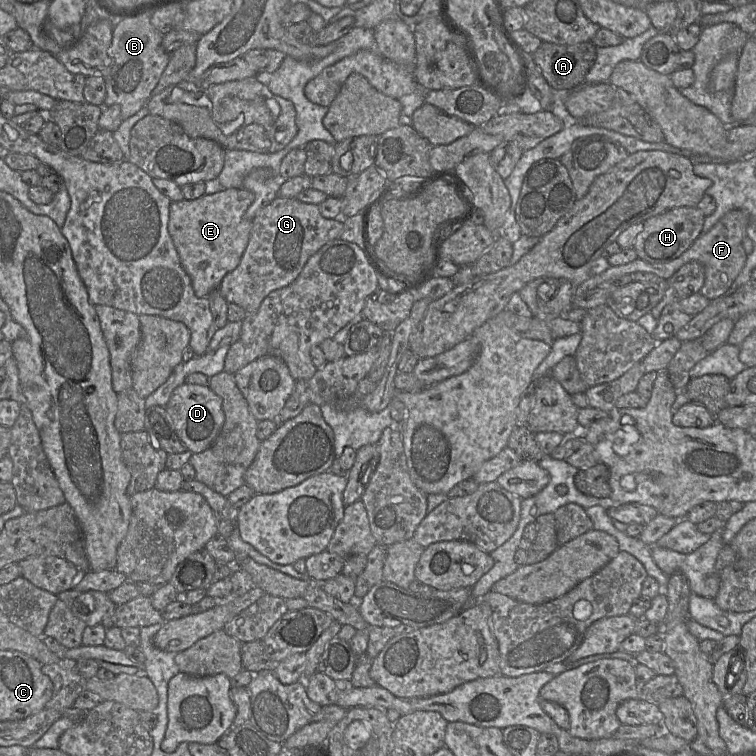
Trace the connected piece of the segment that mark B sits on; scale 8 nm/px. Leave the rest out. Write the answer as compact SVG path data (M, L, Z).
M144 13L114 23L110 46L112 66L105 77L106 97L102 107L118 104L122 120L133 116L146 105L169 62L170 54L162 46L163 34L151 24L151 15Z

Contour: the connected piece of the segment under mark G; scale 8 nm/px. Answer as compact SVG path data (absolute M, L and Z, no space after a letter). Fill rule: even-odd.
M277 196L271 203L263 207L252 220L250 238L240 263L223 277L218 291L227 303L240 306L247 314L255 313L269 293L294 282L307 260L326 243L338 239L342 230L343 218L327 219L321 215L319 206L316 204L304 203L297 198Z

